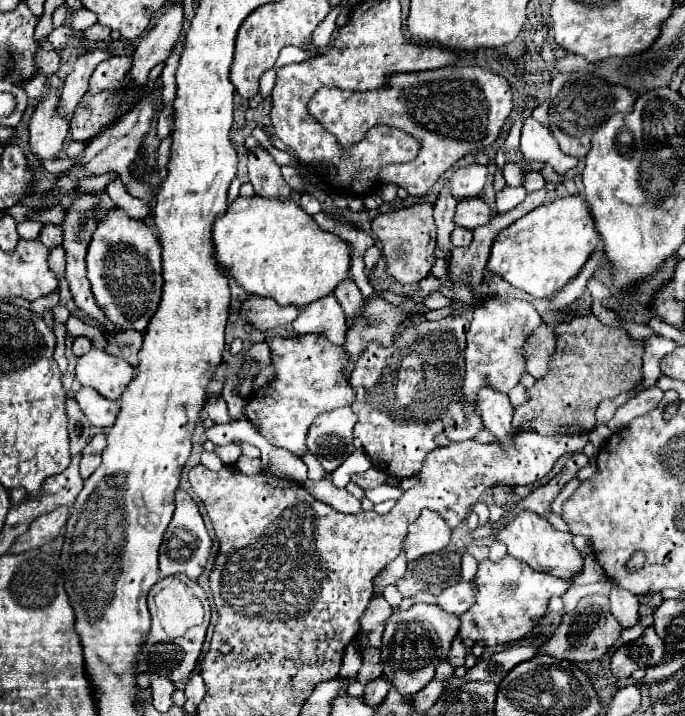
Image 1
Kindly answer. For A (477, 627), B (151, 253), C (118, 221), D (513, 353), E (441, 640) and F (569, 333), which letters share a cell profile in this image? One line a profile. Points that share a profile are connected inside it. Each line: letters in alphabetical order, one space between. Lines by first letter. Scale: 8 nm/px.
A
B C
D
E
F

